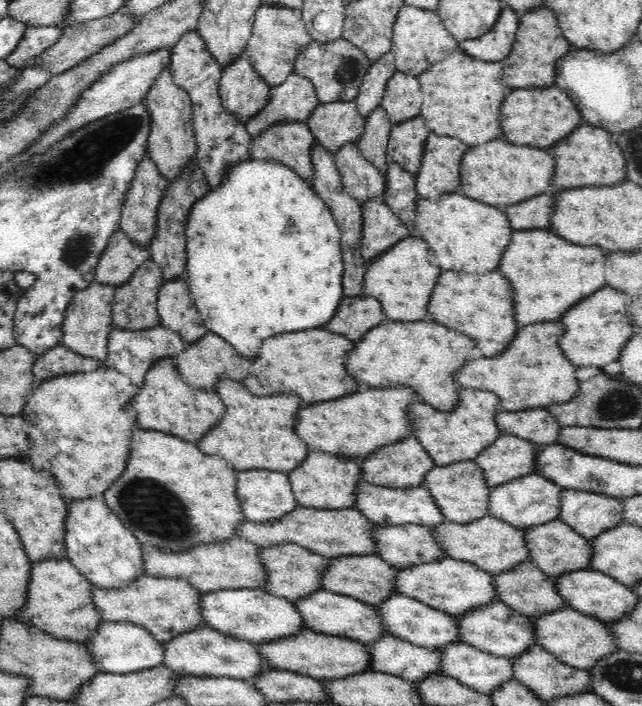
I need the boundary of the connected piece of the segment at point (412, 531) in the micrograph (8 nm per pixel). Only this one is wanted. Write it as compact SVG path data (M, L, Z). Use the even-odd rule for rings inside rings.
M376 525L371 535L376 541L377 556L394 568L422 566L448 557L427 526Z

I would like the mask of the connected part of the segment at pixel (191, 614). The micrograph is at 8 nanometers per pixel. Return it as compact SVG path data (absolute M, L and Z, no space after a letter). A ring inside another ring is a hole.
M144 575L136 578L134 584L120 589L106 589L94 585L91 591L94 607L98 607L104 621L133 622L143 626L162 643L192 630L195 626L205 626L200 611L201 591L181 579Z

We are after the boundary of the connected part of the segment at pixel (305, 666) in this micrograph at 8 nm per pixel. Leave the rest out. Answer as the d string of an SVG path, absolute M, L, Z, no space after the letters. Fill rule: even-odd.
M308 628L300 629L298 634L292 637L258 643L257 651L267 660L271 668L278 671L288 670L318 680L338 680L363 671L372 671L366 644L353 638L317 633Z

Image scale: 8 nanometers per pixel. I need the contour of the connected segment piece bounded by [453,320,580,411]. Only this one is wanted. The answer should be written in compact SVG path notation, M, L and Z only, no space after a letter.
M559 320L542 321L518 326L517 330L518 336L501 353L491 357L478 355L466 361L453 376L455 381L464 388L496 394L504 411L545 408L574 398L580 381L574 373L577 365L570 362L559 347L564 325Z

